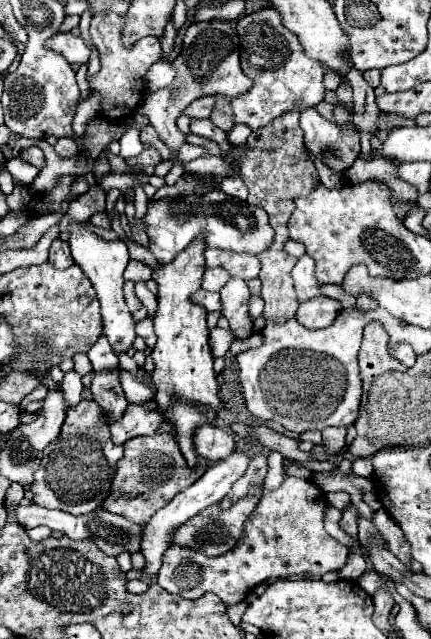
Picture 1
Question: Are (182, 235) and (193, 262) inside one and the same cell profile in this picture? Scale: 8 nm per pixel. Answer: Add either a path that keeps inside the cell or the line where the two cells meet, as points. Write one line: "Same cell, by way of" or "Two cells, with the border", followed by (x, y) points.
Two cells, with the border (161, 265), (172, 262), (197, 237), (203, 237), (207, 246)

